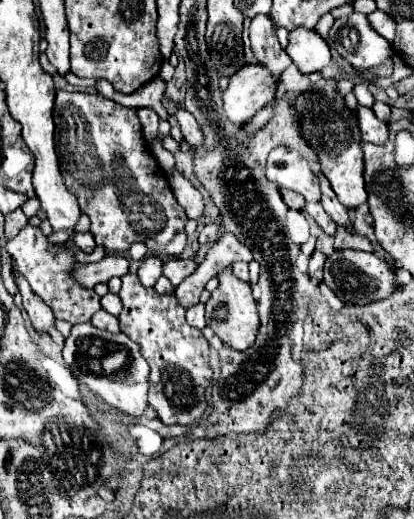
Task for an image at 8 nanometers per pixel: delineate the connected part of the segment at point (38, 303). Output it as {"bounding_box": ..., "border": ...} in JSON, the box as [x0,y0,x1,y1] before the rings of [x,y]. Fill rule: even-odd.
{"bounding_box":[16,277,56,333],"border":[[[24,277],[16,279],[16,283],[18,283],[18,289],[22,293],[22,305],[32,321],[32,327],[38,333],[52,333],[56,329],[56,317],[54,317],[52,309],[40,297],[34,295],[34,291],[30,289],[30,285]]]}

